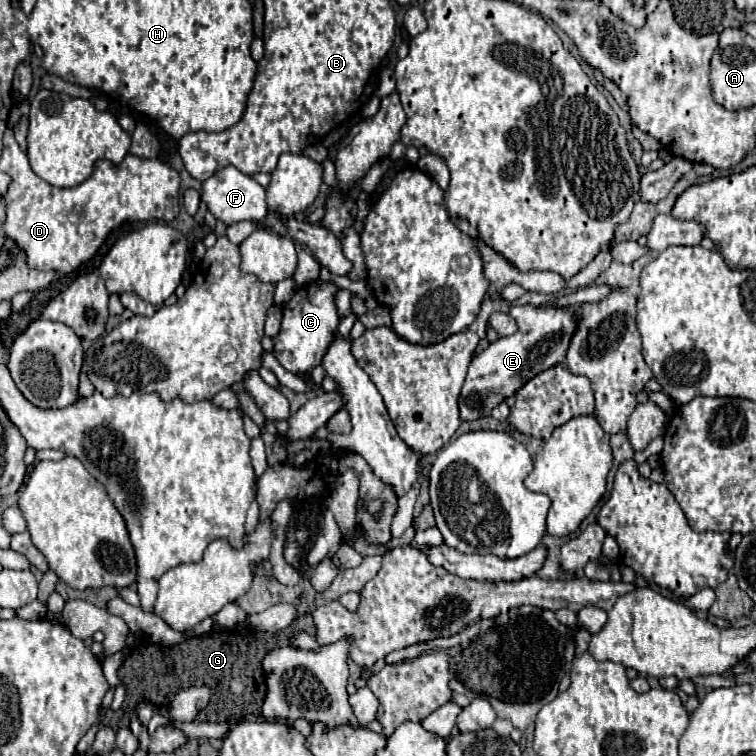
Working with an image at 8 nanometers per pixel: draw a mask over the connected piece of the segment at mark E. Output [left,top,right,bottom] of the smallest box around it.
[459,303,577,421]

